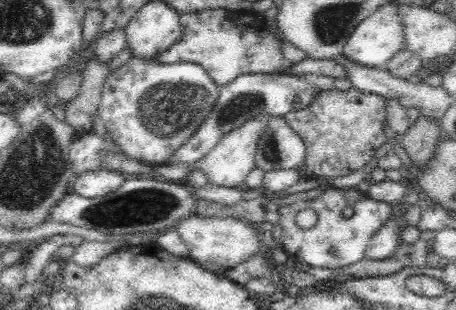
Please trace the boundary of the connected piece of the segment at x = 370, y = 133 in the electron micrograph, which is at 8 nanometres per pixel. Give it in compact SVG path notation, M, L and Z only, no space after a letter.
M353 88L348 91L320 89L310 105L286 113L283 119L286 126L304 142L304 170L318 175L320 179L343 177L362 169L374 151L387 141L382 133L382 123L387 122L383 97Z

